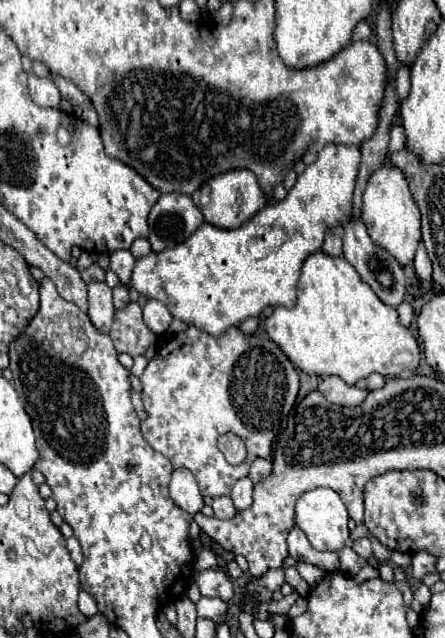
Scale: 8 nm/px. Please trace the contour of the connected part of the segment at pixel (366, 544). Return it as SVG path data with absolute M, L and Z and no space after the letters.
M359 538L359 540L355 540L353 544L351 544L351 548L361 556L361 558L365 558L365 560L369 560L371 556L373 556L373 552L371 552L371 542L369 542L369 538Z

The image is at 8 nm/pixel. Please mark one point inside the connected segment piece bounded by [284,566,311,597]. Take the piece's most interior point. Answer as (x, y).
(292, 576)

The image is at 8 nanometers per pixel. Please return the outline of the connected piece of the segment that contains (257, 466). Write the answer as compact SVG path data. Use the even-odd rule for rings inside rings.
M257 458L253 460L251 464L251 470L249 470L249 478L253 480L253 484L257 484L259 480L263 480L265 476L271 474L271 460L265 460L265 458Z

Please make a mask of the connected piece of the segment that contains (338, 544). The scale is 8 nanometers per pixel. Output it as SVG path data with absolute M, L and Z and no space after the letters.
M315 488L305 492L295 506L295 522L309 538L311 546L317 550L341 550L349 540L349 528L347 528L347 508L339 494L331 488Z

